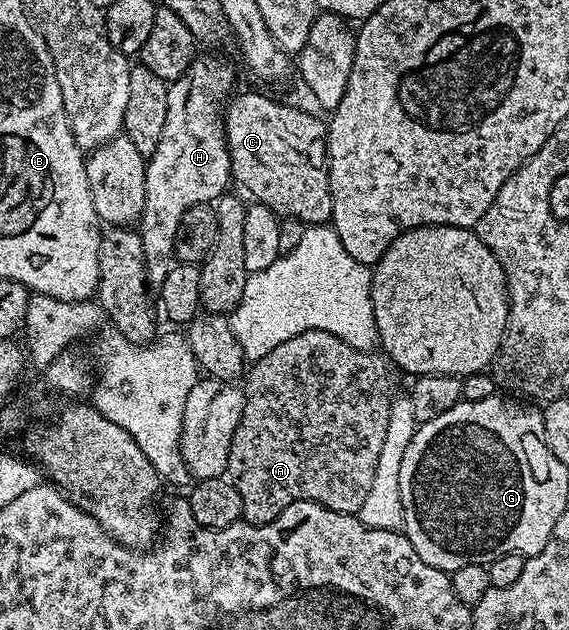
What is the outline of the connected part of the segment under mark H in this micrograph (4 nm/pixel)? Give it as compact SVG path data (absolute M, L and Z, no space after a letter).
M208 53L212 55L202 55L199 54L197 58L195 58L194 62L190 64L190 67L188 70L184 72L180 76L179 79L173 80L168 86L168 117L164 117L164 129L160 133L160 145L156 145L156 153L152 153L151 155L148 156L148 162L146 164L146 180L144 181L144 209L142 210L142 217L140 220L140 234L142 236L142 244L144 245L144 257L146 258L146 277L147 280L151 284L157 285L160 284L164 281L164 277L168 277L168 269L170 267L173 267L176 260L174 258L174 246L176 245L176 229L180 229L180 221L184 217L184 213L186 210L189 209L189 207L195 207L196 205L200 205L201 203L210 203L211 201L217 200L218 196L223 194L227 190L226 186L231 186L232 183L232 176L230 174L230 158L228 157L228 149L226 148L226 121L224 118L224 108L227 106L228 100L231 98L232 92L235 90L234 87L234 71L232 68L229 67L228 64L225 63L224 60L222 59L217 59L216 56L217 54L214 53Z

